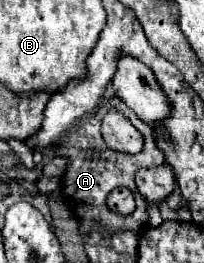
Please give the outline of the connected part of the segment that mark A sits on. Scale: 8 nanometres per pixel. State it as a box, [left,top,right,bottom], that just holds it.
[56,95,164,237]

